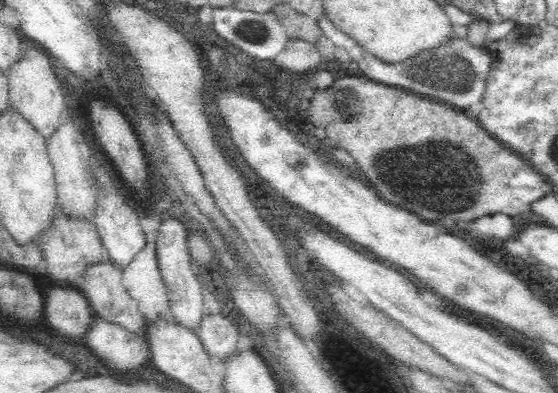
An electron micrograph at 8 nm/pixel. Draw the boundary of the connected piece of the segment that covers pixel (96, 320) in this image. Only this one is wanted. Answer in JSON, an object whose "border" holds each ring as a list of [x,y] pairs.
{"border":[[[95,315],[85,333],[85,343],[109,365],[133,371],[149,359],[145,333],[131,331],[119,321]]]}

